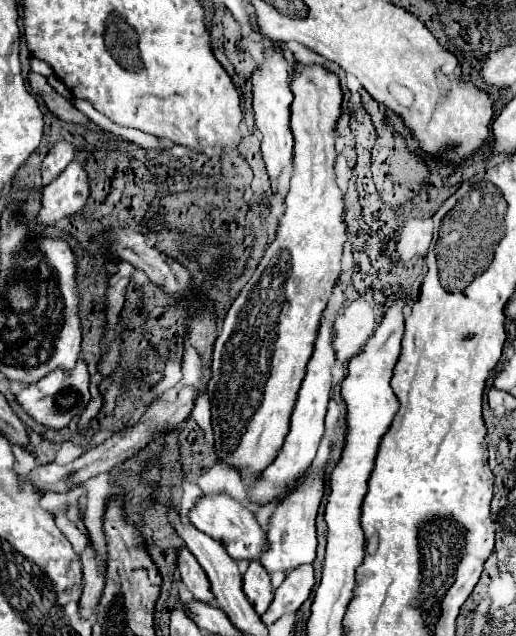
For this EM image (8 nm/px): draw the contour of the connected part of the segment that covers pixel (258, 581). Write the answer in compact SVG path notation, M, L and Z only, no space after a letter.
M251 562L247 572L243 574L243 592L251 606L257 610L257 614L265 614L273 598L273 588L269 574L265 574L265 568L259 562Z

